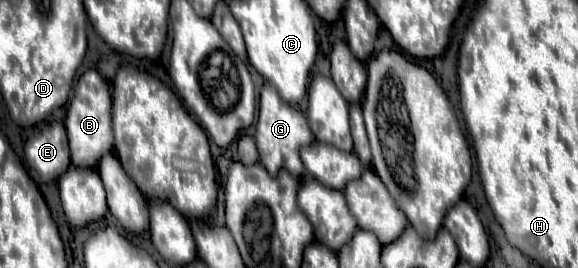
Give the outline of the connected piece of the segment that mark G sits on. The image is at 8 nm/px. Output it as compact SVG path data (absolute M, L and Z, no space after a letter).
M264 85L260 91L260 109L258 109L258 123L256 123L254 139L256 139L256 147L260 155L260 165L264 165L264 169L272 177L276 177L280 169L288 169L298 179L304 177L306 171L300 161L300 149L304 145L312 145L314 141L312 131L302 111L284 103L272 85Z

